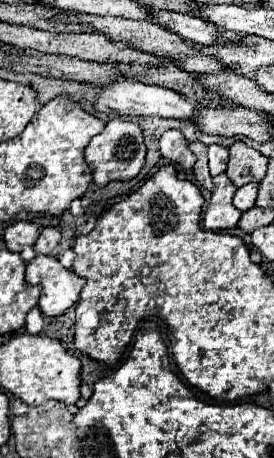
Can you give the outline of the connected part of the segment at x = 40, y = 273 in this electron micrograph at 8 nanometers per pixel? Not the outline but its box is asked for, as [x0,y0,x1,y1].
[27,256,83,316]

